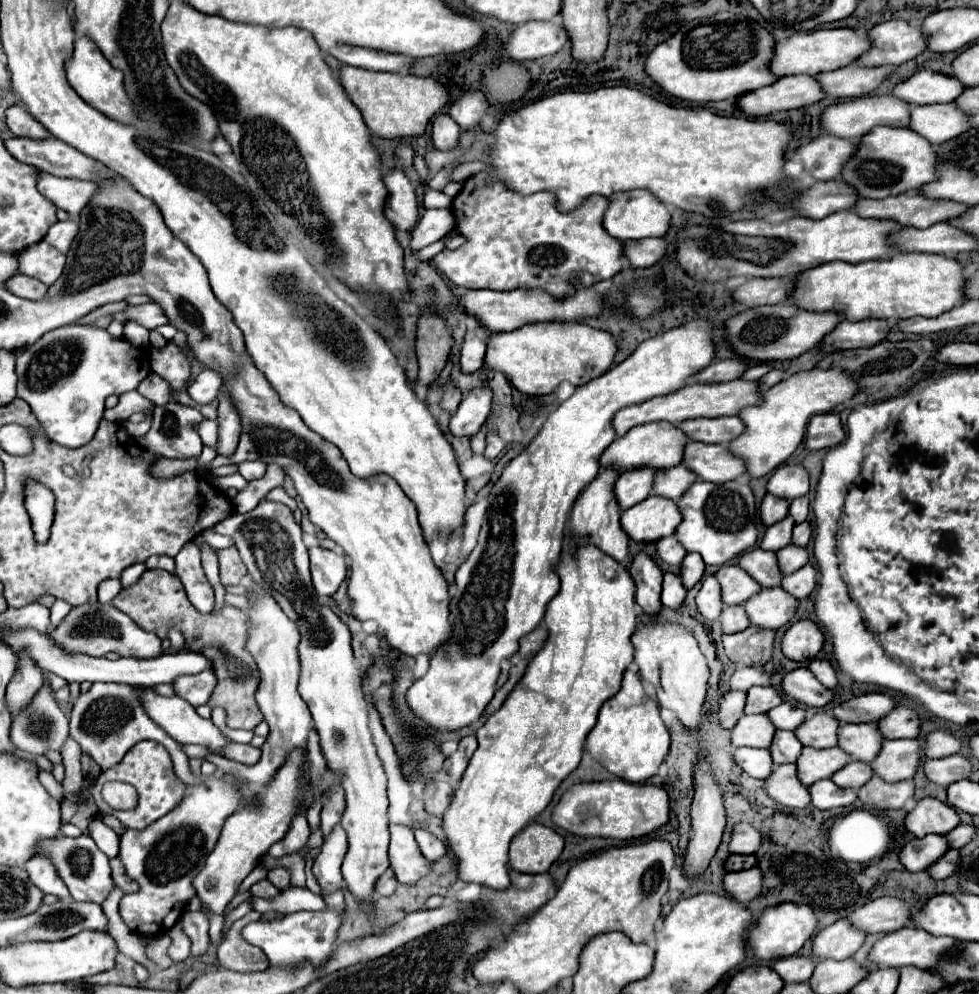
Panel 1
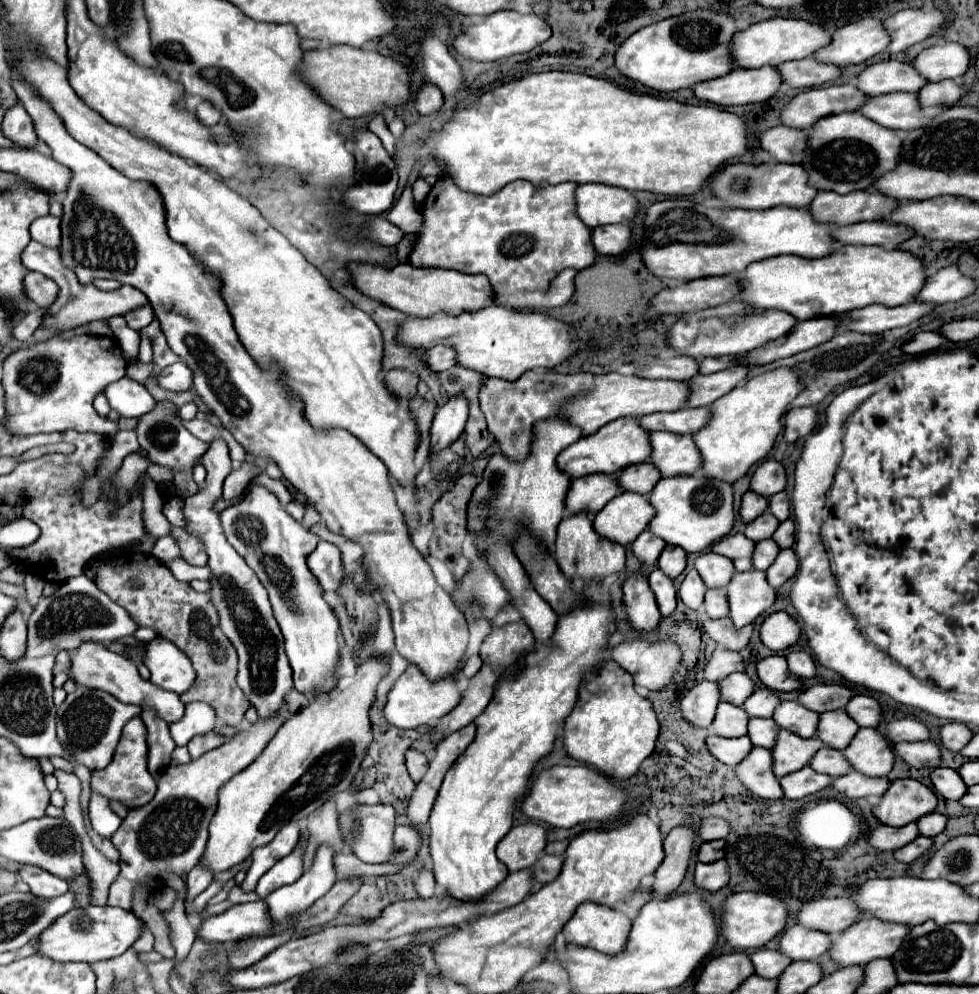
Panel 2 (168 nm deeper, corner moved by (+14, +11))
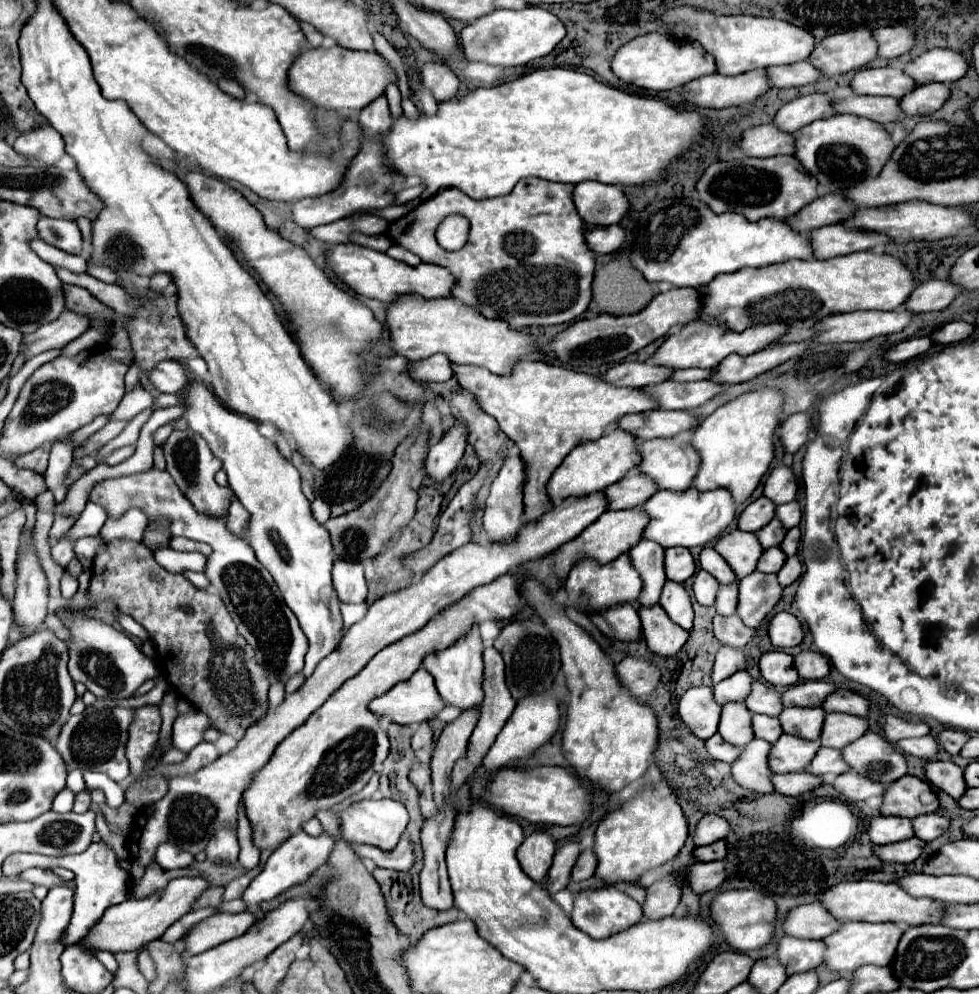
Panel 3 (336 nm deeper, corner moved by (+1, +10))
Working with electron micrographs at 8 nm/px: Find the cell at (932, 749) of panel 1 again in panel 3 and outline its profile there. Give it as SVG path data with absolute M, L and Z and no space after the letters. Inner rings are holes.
M885 716L881 718L881 728L889 742L899 742L903 738L917 738L929 734L929 726L925 722L909 722L899 716Z

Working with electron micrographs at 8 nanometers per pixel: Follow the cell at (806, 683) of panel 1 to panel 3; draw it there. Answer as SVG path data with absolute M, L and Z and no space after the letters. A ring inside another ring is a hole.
M773 650L761 656L759 660L759 670L763 674L763 678L773 684L773 686L793 686L797 684L799 676L797 670L793 668L793 656L781 652L781 650Z

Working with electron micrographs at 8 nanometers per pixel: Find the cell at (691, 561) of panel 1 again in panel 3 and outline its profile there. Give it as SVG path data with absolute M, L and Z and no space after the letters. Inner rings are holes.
M667 548L665 550L665 574L667 580L685 582L695 572L693 556L687 548Z

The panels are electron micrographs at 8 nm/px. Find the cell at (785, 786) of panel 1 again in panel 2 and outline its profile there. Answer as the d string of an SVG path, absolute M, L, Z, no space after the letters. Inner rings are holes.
M754 747L750 755L736 765L738 779L758 797L762 799L782 799L784 791L780 787L780 779L772 771L772 751Z

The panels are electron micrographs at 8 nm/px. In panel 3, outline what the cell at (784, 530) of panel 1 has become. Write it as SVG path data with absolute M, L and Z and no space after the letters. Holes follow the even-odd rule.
M773 518L767 526L763 526L759 532L755 532L757 534L757 538L759 538L759 542L761 542L761 546L767 550L767 548L771 548L771 546L779 546L781 544L781 540L785 538L785 528L783 528L783 524L777 520L777 518Z

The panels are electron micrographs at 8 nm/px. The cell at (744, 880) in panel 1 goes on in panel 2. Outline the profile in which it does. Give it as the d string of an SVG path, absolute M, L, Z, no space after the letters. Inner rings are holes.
M714 861L714 863L698 863L694 873L694 883L706 891L718 891L726 887L730 881L728 861Z

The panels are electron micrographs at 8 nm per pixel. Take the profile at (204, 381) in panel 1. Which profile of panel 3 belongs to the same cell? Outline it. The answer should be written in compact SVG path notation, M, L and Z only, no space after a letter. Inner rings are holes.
M163 360L149 372L149 382L159 390L167 394L179 394L189 384L189 376L183 364L175 360Z

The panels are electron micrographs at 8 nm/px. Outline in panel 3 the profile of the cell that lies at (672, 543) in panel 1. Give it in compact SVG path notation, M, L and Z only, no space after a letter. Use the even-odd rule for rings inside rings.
M645 538L639 540L629 550L629 560L643 580L643 590L641 590L641 598L639 598L639 604L643 608L651 608L659 602L659 594L665 584L663 558L665 558L665 548L653 544L651 540L645 540Z

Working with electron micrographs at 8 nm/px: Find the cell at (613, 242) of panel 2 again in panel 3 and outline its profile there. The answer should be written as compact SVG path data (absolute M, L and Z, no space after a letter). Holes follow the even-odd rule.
M619 224L585 230L585 242L595 254L611 254L623 244L623 240L625 240L625 230Z

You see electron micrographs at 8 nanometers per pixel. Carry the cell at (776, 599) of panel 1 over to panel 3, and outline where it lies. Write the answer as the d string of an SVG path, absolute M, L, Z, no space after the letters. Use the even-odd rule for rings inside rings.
M753 572L739 582L737 616L749 628L757 628L781 598L781 586L775 574Z

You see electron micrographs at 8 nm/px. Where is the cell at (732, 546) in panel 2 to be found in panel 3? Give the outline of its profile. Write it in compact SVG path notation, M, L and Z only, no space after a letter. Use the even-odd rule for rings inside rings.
M731 530L729 534L721 536L713 548L725 558L725 562L733 568L737 580L745 578L755 570L757 560L763 554L763 548L753 532Z

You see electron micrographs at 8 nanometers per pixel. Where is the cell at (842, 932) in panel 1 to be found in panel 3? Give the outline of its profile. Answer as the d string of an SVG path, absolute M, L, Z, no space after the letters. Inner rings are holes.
M783 936L777 944L775 956L791 976L817 968L825 956L825 944L821 944L821 940L797 940L793 936Z

